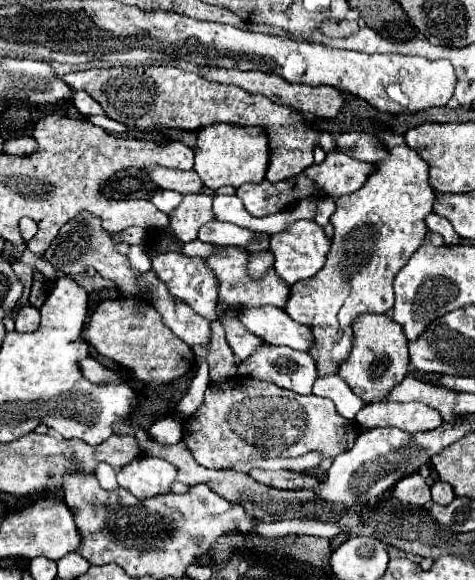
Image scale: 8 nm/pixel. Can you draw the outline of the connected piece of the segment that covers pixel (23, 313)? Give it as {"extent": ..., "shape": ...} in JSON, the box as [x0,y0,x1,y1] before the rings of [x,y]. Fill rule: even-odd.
{"extent":[16,302,40,332],"shape":[[[30,302],[20,306],[16,312],[16,330],[18,332],[32,332],[40,326],[40,312]]]}

